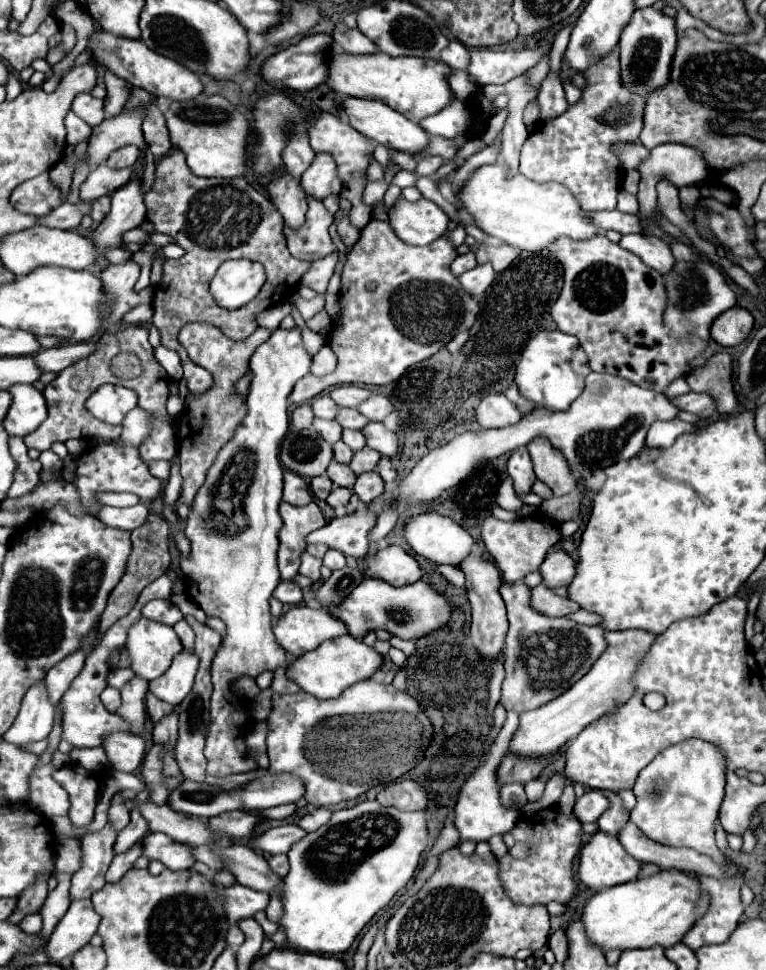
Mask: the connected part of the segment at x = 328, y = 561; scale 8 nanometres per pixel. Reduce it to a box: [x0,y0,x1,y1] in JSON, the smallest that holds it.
[323,549,345,571]

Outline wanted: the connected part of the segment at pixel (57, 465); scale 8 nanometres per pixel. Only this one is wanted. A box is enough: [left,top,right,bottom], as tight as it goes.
[39,449,63,469]

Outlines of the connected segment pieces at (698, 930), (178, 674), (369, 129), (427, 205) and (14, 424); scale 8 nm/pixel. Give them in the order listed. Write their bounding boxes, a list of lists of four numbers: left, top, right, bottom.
[[683,873,745,951],[149,649,199,705],[341,97,431,155],[389,197,449,245],[3,385,47,437]]

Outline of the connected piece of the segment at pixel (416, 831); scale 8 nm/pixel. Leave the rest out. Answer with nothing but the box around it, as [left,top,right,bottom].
[279,801,427,953]

